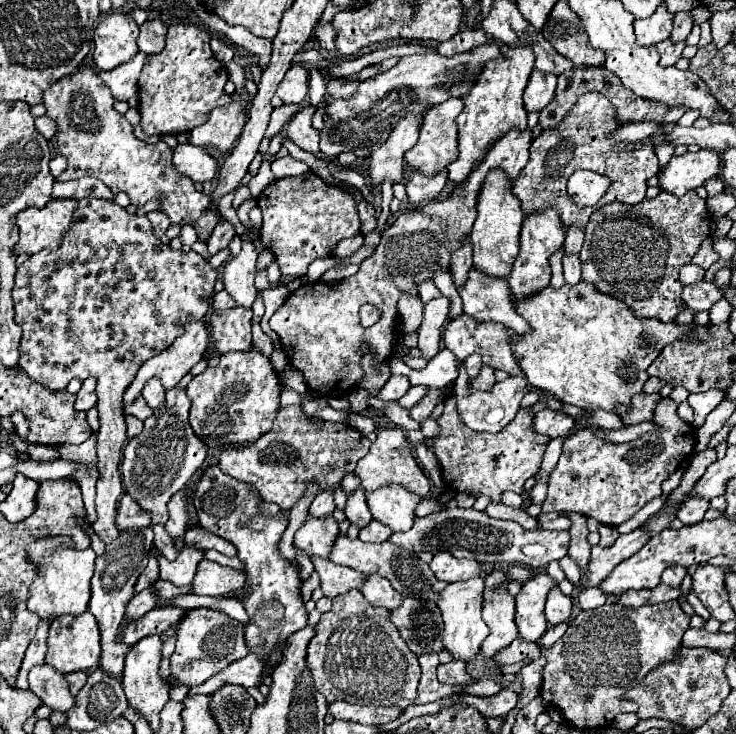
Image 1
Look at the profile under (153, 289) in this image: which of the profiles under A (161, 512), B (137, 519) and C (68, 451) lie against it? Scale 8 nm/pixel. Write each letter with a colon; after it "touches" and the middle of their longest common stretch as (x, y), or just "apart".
A: touches (118, 466)
B: touches (116, 512)
C: touches (96, 449)

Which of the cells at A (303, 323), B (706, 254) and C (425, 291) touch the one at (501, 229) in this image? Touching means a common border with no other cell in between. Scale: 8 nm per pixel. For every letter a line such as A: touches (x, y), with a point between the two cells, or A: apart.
A: touches (480, 188)
B: apart
C: apart

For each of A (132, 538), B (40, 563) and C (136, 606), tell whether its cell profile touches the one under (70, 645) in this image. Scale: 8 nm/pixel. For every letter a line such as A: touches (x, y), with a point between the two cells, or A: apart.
A: touches (100, 634)
B: touches (70, 614)
C: apart

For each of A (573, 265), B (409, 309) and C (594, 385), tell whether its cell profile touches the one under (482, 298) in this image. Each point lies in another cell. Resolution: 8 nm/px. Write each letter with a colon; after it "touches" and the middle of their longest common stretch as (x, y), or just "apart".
A: apart
B: apart
C: touches (520, 316)

